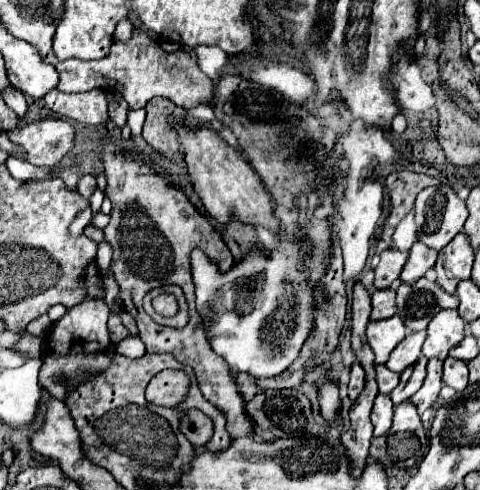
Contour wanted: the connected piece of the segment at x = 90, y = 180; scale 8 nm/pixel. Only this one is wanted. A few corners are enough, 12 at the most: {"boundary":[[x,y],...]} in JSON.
{"boundary":[[85,174],[77,184],[79,194],[91,198],[97,188],[93,174]]}

